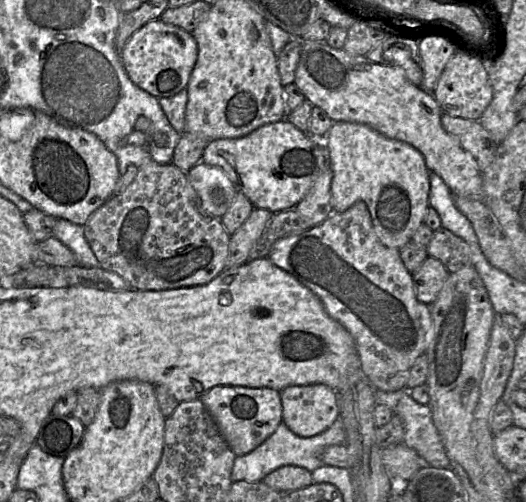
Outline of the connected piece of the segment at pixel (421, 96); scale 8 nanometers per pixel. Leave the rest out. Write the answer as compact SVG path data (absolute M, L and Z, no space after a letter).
M301 40L294 83L306 100L323 109L333 122L365 124L387 138L412 145L423 155L429 171L438 174L453 195L482 198L482 171L476 160L443 128L443 112L433 94L411 83L401 68L334 49L326 41Z

